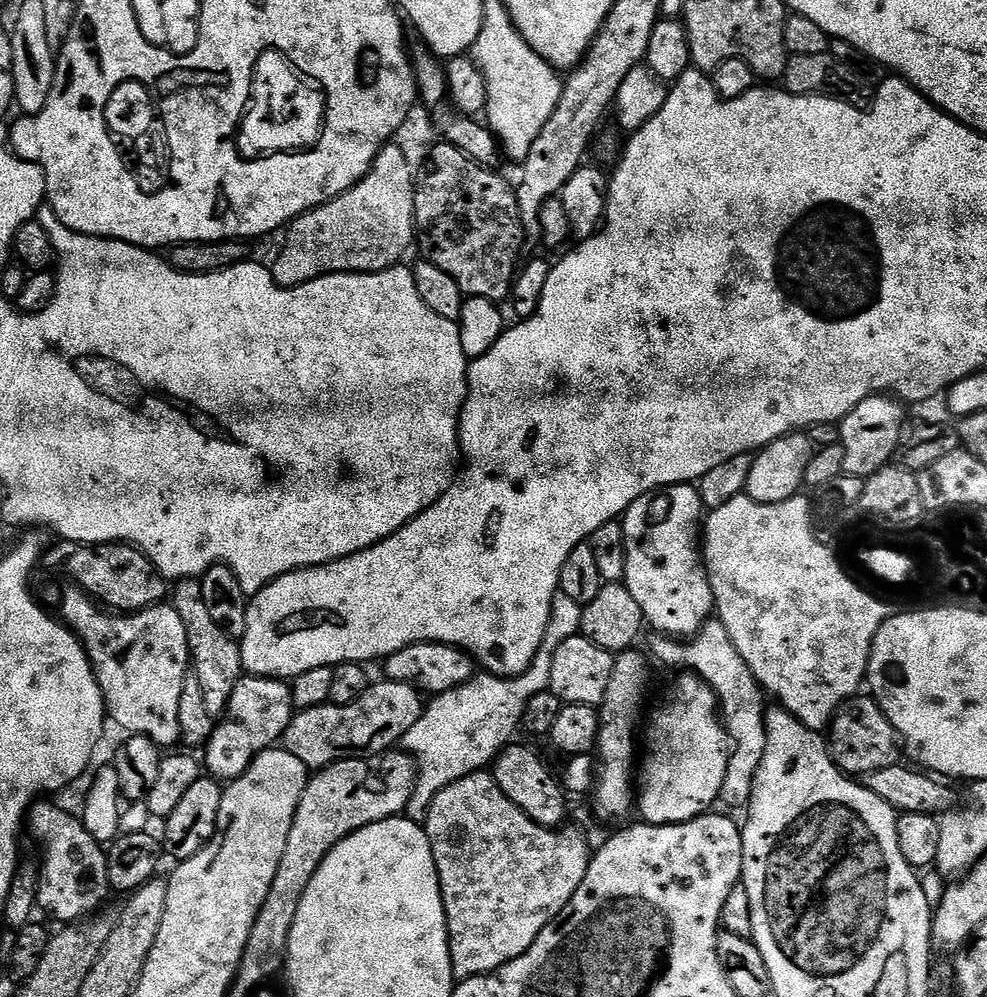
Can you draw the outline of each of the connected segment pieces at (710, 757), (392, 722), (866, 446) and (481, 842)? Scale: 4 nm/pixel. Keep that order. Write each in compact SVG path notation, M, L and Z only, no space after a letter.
M680 674L664 701L652 716L652 725L642 740L648 743L648 753L643 753L644 789L638 792L638 816L645 824L681 824L695 816L705 815L712 803L720 800L722 782L726 779L726 766L732 757L732 742L724 721L720 719L720 706L716 703L714 690L701 676Z
M385 679L383 683L373 683L366 694L362 694L362 698L350 706L338 706L329 702L322 706L299 709L284 731L283 747L309 770L329 768L337 760L381 756L383 752L395 749L403 741L410 726L418 722L422 714L422 696L415 688L393 680Z
M888 394L866 397L849 416L839 421L840 447L844 449L844 471L849 476L867 478L889 463L897 455L900 441L906 431L905 405Z
M488 770L475 772L450 786L446 786L446 790L442 790L442 794L438 794L434 798L434 802L428 811L428 818L424 821L422 827L424 833L428 836L430 846L434 850L434 862L440 879L444 913L448 919L448 945L450 946L452 975L457 981L468 980L472 976L484 976L488 972L506 966L506 962L526 954L526 950L530 950L530 946L534 946L538 934L542 934L542 930L546 930L548 923L555 920L558 914L562 914L562 910L568 905L570 898L574 898L574 890L578 890L578 886L582 886L582 878L586 878L590 859L587 838L578 829L568 828L569 826L553 830L543 828L541 824L535 824L526 814L522 814L522 810L518 810L518 806L514 806L514 802L510 802L510 798L506 798L506 794L502 794L498 782L493 778L491 771Z

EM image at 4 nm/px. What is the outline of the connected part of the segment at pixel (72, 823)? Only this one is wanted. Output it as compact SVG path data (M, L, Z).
M37 802L26 816L26 824L32 832L48 844L44 865L39 865L40 889L36 903L52 916L65 916L65 921L79 922L101 911L104 899L110 896L108 887L108 853L105 845L91 837L80 818L63 812L56 804Z

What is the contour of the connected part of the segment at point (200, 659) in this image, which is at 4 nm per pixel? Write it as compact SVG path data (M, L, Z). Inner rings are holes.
M199 579L175 581L170 592L170 603L178 610L178 614L182 614L182 623L186 626L190 672L198 678L198 686L202 686L202 699L206 701L206 710L214 718L223 717L234 694L234 686L244 672L240 645L226 634L226 630L222 630L222 626L214 622L209 608L206 607L206 598L202 595Z

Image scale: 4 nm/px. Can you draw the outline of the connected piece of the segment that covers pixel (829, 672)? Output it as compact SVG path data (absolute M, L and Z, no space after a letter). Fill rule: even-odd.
M748 495L738 498L730 498L726 506L718 506L707 513L702 524L702 555L704 557L704 568L708 571L708 581L712 587L712 602L715 615L726 626L726 634L730 634L730 642L742 654L746 666L754 674L754 678L759 682L769 697L772 696L779 707L785 708L791 716L798 718L807 728L824 730L831 725L836 713L847 700L853 699L861 691L868 675L868 659L872 656L872 643L878 634L880 627L887 622L886 610L864 596L863 592L857 592L848 580L841 576L840 569L833 563L832 556L825 552L825 541L816 537L816 532L812 529L812 508L803 500L803 495L792 496L786 502L777 504L763 504L754 502Z

